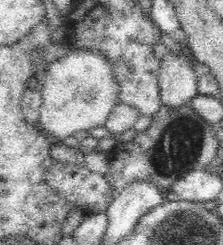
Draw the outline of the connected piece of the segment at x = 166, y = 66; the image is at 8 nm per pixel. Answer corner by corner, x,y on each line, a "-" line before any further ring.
168,51
158,66
161,103
176,108
198,95
198,77
193,70
194,62
183,52

